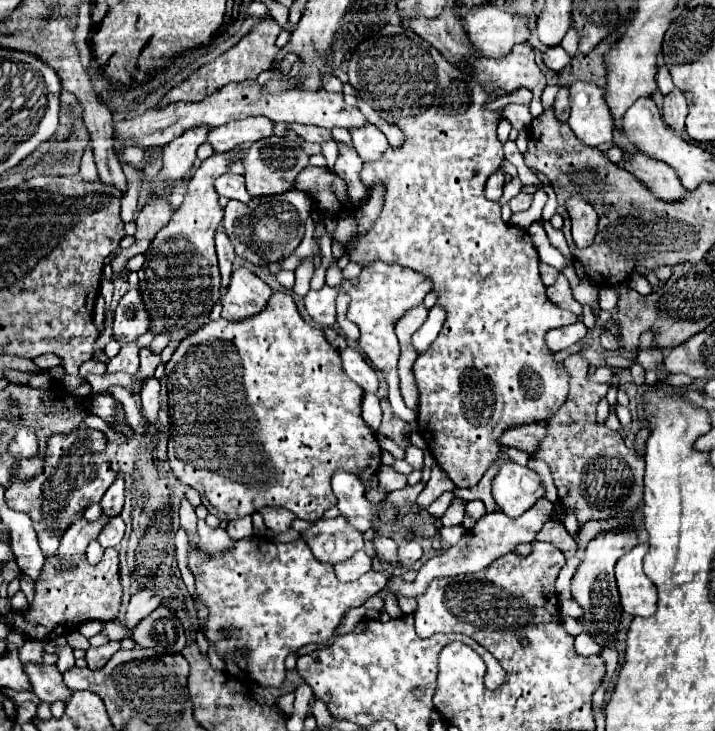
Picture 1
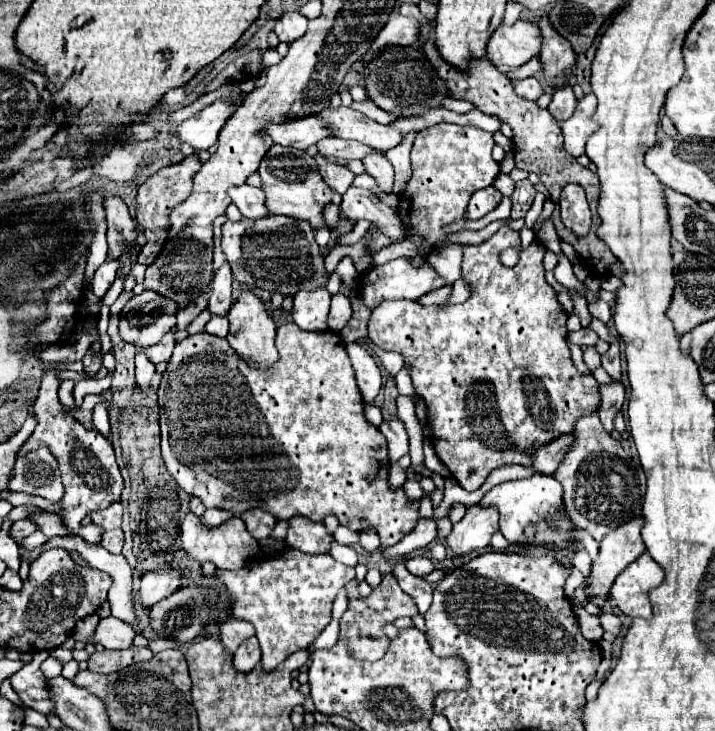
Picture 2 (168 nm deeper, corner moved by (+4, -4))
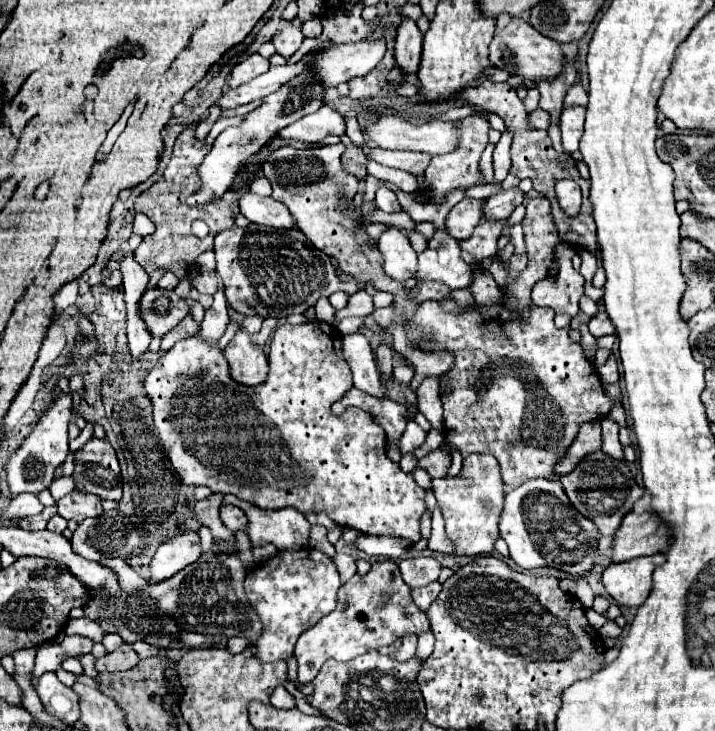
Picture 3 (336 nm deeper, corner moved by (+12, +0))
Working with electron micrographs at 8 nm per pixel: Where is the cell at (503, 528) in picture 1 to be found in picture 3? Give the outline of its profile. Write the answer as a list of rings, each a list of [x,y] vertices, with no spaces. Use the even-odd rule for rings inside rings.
[[[380,560],[366,576],[354,574],[346,584],[342,584],[338,590],[336,610],[320,618],[320,622],[316,622],[298,638],[294,652],[298,660],[298,680],[308,684],[330,658],[348,662],[370,650],[390,646],[404,634],[418,634],[424,630],[430,630],[430,622],[426,614],[414,606],[408,584],[400,576],[398,564],[394,560]]]

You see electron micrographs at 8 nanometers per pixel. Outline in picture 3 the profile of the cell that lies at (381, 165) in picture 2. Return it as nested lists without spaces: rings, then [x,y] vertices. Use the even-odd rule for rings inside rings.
[[[378,182],[378,190],[376,190],[376,206],[384,212],[398,212],[402,210],[398,204],[396,194],[386,186],[386,182]]]

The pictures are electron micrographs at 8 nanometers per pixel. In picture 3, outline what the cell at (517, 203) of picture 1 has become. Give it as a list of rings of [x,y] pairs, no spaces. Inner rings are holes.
[[[510,188],[510,190],[500,190],[498,194],[490,196],[484,204],[484,216],[490,220],[498,220],[498,218],[510,218],[510,214],[514,212],[516,206],[520,206],[524,202],[524,192],[520,192],[520,188]]]

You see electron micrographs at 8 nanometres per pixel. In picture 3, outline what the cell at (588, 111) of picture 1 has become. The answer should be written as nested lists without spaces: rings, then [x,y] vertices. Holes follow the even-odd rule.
[[[568,106],[560,116],[560,130],[562,130],[562,146],[568,154],[578,150],[578,142],[584,132],[584,106]]]

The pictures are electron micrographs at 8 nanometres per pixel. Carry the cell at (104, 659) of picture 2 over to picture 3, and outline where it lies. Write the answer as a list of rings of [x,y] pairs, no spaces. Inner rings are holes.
[[[124,642],[118,650],[106,654],[106,656],[102,656],[102,658],[96,658],[94,666],[96,666],[98,672],[104,672],[104,670],[108,670],[108,672],[128,670],[128,668],[136,666],[136,652],[132,650],[130,644]]]

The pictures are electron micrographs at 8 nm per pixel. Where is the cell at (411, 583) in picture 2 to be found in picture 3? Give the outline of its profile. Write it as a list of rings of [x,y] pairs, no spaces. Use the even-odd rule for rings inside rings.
[[[430,582],[428,586],[418,586],[418,588],[410,588],[410,596],[414,600],[414,604],[420,610],[428,610],[428,606],[434,602],[434,598],[440,594],[442,584],[440,582]]]

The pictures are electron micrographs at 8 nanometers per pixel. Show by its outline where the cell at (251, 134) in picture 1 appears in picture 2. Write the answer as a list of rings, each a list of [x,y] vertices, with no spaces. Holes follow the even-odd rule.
[[[308,116],[296,122],[284,122],[280,126],[268,126],[266,132],[272,136],[274,144],[290,146],[298,150],[306,150],[308,146],[320,142],[322,138],[334,136],[328,124],[316,116]]]

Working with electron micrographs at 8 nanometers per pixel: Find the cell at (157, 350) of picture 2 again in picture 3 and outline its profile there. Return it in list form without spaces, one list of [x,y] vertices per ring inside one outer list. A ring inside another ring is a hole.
[[[186,316],[186,318],[176,326],[176,328],[172,328],[168,334],[162,336],[162,344],[160,344],[160,348],[166,352],[166,350],[170,350],[178,340],[188,338],[190,334],[196,334],[196,332],[198,332],[196,322],[192,320],[192,316]]]

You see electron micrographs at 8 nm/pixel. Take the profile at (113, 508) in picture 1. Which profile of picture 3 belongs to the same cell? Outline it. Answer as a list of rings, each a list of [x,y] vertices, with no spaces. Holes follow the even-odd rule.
[[[70,492],[68,496],[58,500],[58,514],[64,516],[66,520],[76,520],[82,522],[88,516],[100,516],[102,504],[100,498],[94,494],[84,494],[84,492]]]

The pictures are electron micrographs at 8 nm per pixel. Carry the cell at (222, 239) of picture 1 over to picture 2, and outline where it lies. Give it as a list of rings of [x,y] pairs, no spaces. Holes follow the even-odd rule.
[[[224,264],[218,274],[212,280],[212,292],[210,292],[210,304],[208,310],[216,316],[226,316],[232,308],[232,272],[230,266]]]

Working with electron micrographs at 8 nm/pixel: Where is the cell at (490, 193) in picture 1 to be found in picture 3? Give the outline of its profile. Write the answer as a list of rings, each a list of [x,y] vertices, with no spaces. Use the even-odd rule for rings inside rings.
[[[464,198],[460,200],[448,214],[446,226],[450,230],[450,236],[456,240],[466,240],[472,236],[474,226],[480,222],[482,218],[482,206],[484,206],[484,198],[482,200],[474,200],[474,198]]]

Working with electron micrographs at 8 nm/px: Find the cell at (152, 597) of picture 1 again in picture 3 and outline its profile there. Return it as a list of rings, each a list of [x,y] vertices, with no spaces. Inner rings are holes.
[[[186,532],[158,546],[148,566],[150,572],[148,578],[150,582],[162,582],[164,578],[172,578],[176,572],[190,566],[198,558],[200,558],[200,538],[194,532]]]

